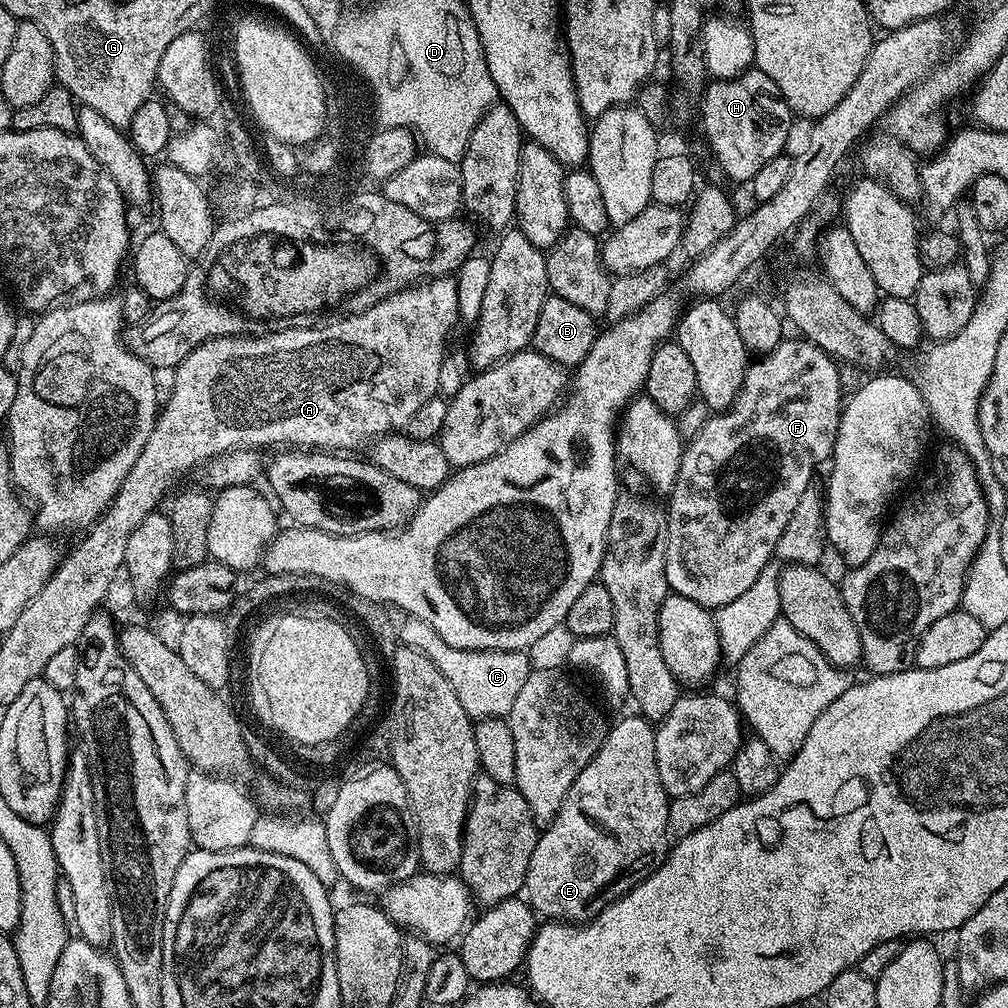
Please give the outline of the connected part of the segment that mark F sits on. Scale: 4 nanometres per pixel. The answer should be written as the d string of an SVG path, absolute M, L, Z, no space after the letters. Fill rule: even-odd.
M785 338L780 341L774 350L763 353L759 358L753 359L744 371L744 381L740 387L740 393L736 396L736 401L726 412L717 412L709 415L708 421L698 430L698 434L693 440L687 441L684 453L678 466L678 478L674 482L672 491L667 497L666 511L668 513L668 545L666 546L666 582L669 589L677 596L685 596L694 602L698 602L702 607L715 610L726 606L726 602L734 602L745 590L750 590L758 582L758 574L769 567L773 559L778 538L782 538L782 530L786 530L786 522L790 522L790 514L794 514L794 506L802 502L802 494L813 483L812 475L816 472L816 464L820 464L829 459L834 450L834 442L838 434L840 425L840 414L842 411L842 396L840 400L840 372L837 361L826 355L817 344L811 344L803 338ZM728 464L760 464L760 468L776 468L776 496L760 496L760 504L756 508L748 508L744 516L724 516L724 508L720 508L720 480L728 480L728 476L720 476L720 468L728 468Z

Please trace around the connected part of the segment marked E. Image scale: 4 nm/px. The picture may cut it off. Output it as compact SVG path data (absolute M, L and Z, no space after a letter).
M642 715L624 716L609 727L602 746L590 762L574 778L574 786L566 794L554 819L547 821L548 828L536 837L534 854L526 870L523 891L532 911L552 922L587 922L620 896L626 895L629 886L639 884L649 872L668 856L670 829L668 805L670 797L658 776L655 762L656 728L653 721Z

